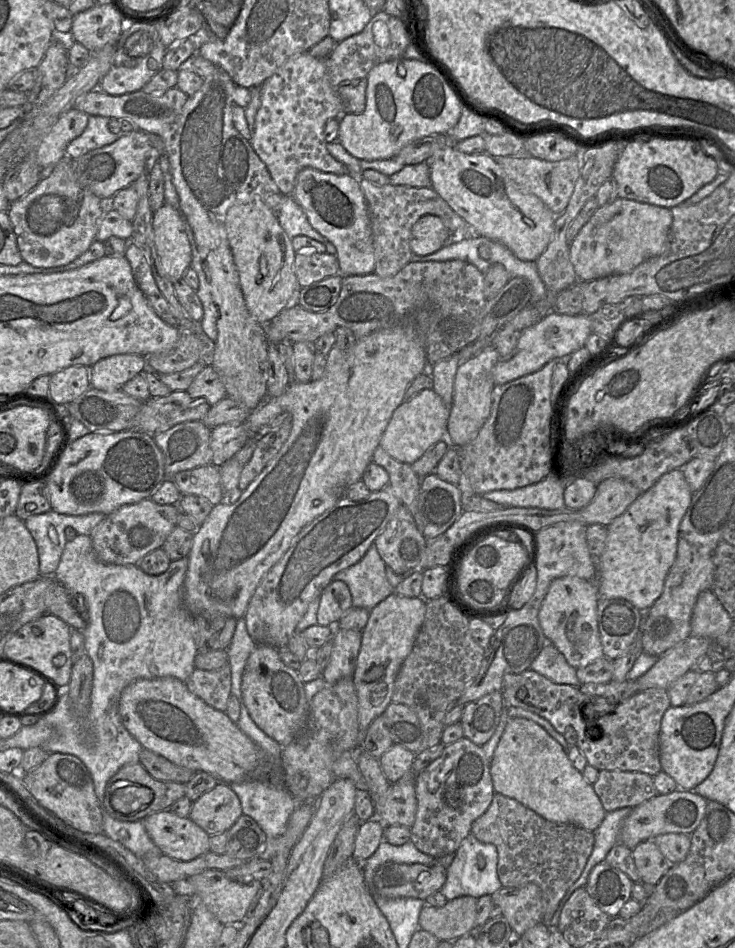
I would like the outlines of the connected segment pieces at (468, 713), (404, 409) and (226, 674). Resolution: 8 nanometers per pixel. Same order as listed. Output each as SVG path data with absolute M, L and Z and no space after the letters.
M492 692L463 706L460 723L464 737L482 746L492 737L505 703L501 692Z
M434 389L422 390L394 411L379 446L397 461L413 464L427 450L446 438L450 409Z
M230 664L218 670L195 669L185 681L188 689L211 707L225 712L231 693Z

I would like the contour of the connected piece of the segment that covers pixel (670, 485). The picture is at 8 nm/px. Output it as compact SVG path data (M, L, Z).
M682 469L663 474L656 483L643 492L620 516L607 527L606 547L599 559L595 559L598 575L598 600L621 598L645 613L661 596L666 576L673 565L678 546L680 523L690 505L691 491Z

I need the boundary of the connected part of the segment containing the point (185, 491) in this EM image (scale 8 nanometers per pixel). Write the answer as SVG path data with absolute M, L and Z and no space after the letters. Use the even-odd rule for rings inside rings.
M208 464L181 471L172 480L182 495L204 497L213 506L223 502L225 493L221 483L220 467Z

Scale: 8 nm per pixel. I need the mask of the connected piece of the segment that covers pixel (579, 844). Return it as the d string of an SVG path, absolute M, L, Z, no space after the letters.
M495 793L488 809L471 826L471 834L482 843L493 844L498 852L497 874L503 888L515 888L527 883L536 884L543 896L542 924L550 927L550 921L567 890L582 874L591 855L595 837L592 831L572 824L548 821L513 798Z

